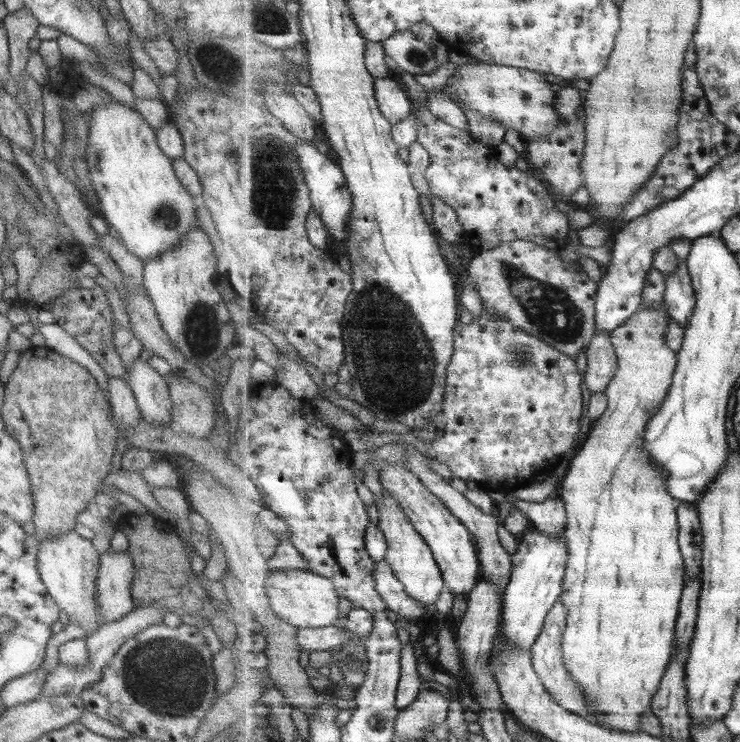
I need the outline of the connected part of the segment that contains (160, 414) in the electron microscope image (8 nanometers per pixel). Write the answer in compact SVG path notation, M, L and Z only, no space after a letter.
M139 358L129 367L127 375L127 383L140 410L140 418L149 423L172 424L172 402L165 378L159 376L146 361L141 362Z

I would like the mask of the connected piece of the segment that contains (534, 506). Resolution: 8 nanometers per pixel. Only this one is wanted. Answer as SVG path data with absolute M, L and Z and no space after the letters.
M558 495L548 498L545 502L516 500L511 505L511 511L521 510L537 531L547 536L558 536L567 526L567 509L564 504L565 501Z

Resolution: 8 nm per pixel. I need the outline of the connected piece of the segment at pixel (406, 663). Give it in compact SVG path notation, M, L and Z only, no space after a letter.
M414 639L404 644L400 663L402 664L402 675L396 694L397 708L404 710L417 701L421 688L421 678L417 673L417 658L413 654Z

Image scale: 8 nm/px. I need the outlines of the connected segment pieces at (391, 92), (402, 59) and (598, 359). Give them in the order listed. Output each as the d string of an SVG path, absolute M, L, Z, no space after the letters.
M374 77L376 99L381 112L393 125L398 125L412 112L412 101L403 82L395 82L390 77Z
M410 31L397 33L382 44L386 55L396 62L398 68L411 74L429 74L439 66L435 48Z
M595 328L595 333L594 339L588 346L588 368L584 376L584 384L591 396L598 392L606 392L609 383L619 370L618 356L609 338L609 331Z

